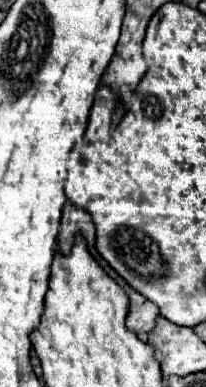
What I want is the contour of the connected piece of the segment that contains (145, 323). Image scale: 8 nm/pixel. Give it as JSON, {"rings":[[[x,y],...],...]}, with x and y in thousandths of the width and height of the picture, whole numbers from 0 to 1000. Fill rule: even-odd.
{"rings":[[[602,747],[602,752],[631,767],[631,814],[612,824],[621,850],[650,860],[728,860],[757,840],[767,793],[650,747]]]}

